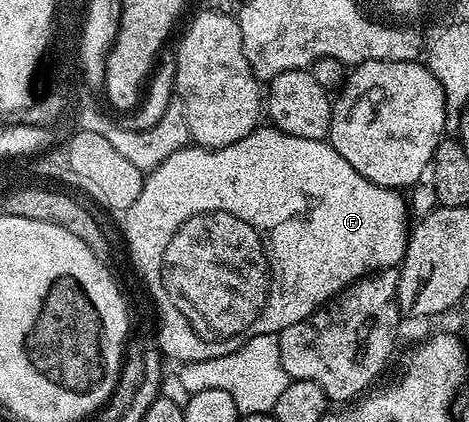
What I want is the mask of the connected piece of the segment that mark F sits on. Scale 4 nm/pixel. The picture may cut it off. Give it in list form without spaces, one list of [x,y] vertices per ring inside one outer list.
[[[269,124],[259,125],[257,130],[253,130],[248,136],[244,136],[244,140],[236,140],[236,144],[228,144],[219,150],[208,150],[205,146],[191,144],[180,152],[172,152],[172,156],[168,156],[168,160],[164,160],[164,164],[160,164],[156,169],[145,175],[140,188],[140,196],[136,196],[136,204],[132,204],[132,208],[124,211],[123,218],[126,219],[122,222],[122,230],[126,233],[126,246],[130,249],[130,258],[134,261],[135,268],[142,273],[142,278],[146,281],[147,288],[150,289],[150,298],[154,301],[155,308],[158,309],[158,339],[156,339],[158,349],[162,351],[167,359],[175,358],[178,364],[212,360],[216,356],[228,356],[239,350],[252,336],[281,334],[284,328],[288,328],[288,324],[296,324],[296,320],[304,320],[312,312],[316,312],[321,308],[329,298],[335,298],[343,288],[350,285],[351,282],[355,282],[356,279],[365,278],[366,275],[379,270],[389,270],[397,267],[406,255],[406,240],[409,238],[412,229],[411,219],[406,219],[406,202],[402,197],[403,195],[397,190],[389,190],[380,184],[372,184],[372,180],[364,180],[364,176],[360,176],[360,172],[356,172],[356,168],[352,168],[352,164],[348,164],[348,160],[344,160],[344,156],[340,156],[340,152],[336,152],[336,148],[332,148],[329,141],[304,140],[301,136],[288,136]]]

